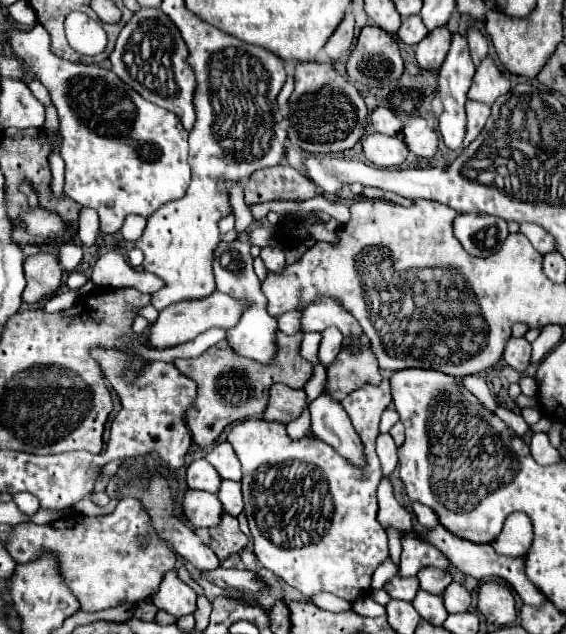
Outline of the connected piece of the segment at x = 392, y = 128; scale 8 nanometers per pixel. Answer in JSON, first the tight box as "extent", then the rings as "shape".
{"extent":[371,108,401,136],"shape":[[[375,108],[371,114],[371,128],[387,136],[397,136],[401,132],[401,122],[389,108]]]}

